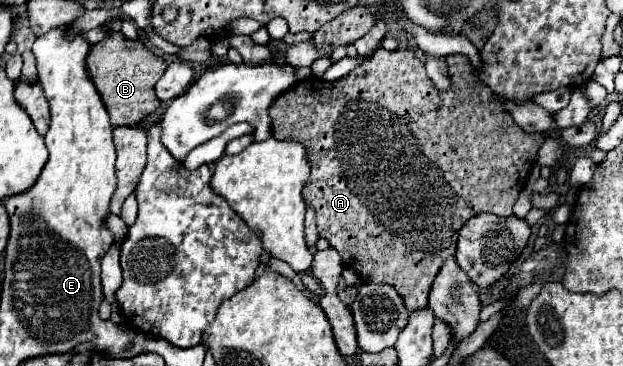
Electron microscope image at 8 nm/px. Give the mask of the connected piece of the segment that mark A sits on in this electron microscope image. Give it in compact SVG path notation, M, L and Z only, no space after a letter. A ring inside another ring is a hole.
M380 47L366 65L350 75L330 83L308 79L282 93L270 107L272 137L300 141L306 149L310 177L302 193L304 201L316 209L318 235L328 239L330 247L340 253L342 265L352 269L364 283L392 285L410 313L428 307L430 285L442 263L454 257L458 231L470 217L484 211L500 217L512 215L512 207L544 143L544 135L524 133L506 115L502 99L478 83L464 53L448 55L446 63L450 63L452 85L448 91L438 91L414 51L386 51ZM372 63L384 63L390 77L386 89L372 91L372 71L376 67Z

